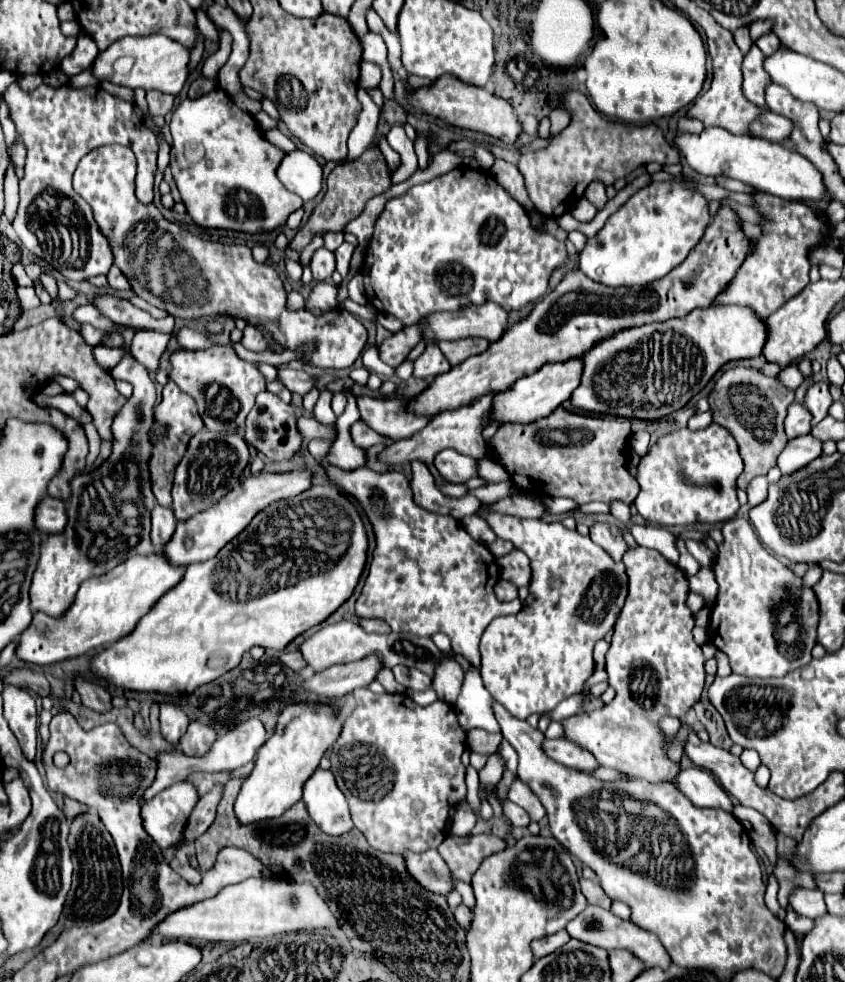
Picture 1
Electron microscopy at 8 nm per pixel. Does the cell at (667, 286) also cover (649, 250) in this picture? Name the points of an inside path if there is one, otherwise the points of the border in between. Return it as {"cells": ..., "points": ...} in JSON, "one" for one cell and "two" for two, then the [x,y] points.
{"cells":"two","points":[[606,285],[612,287],[642,286],[668,276],[672,269],[675,269],[686,260],[686,257],[688,257],[691,250],[703,236]]}

